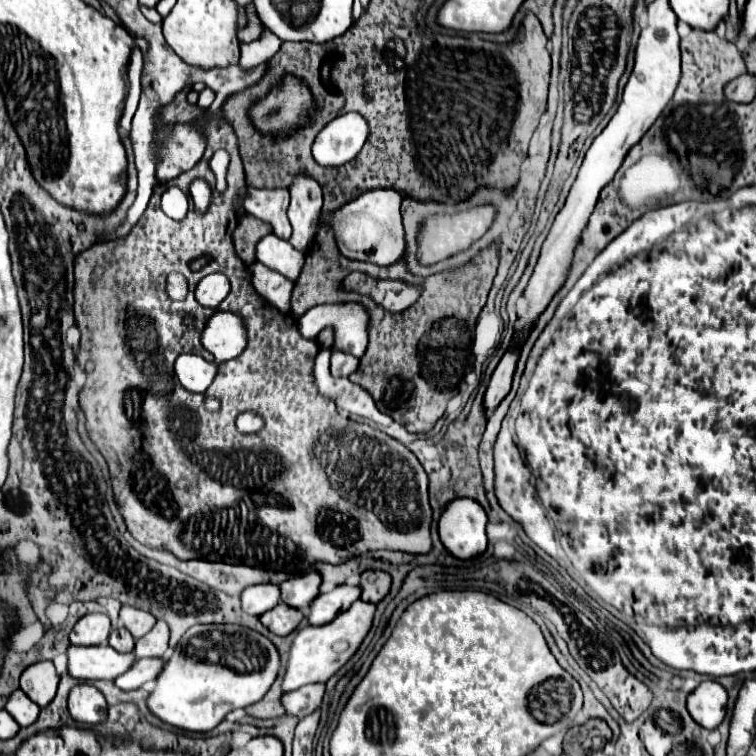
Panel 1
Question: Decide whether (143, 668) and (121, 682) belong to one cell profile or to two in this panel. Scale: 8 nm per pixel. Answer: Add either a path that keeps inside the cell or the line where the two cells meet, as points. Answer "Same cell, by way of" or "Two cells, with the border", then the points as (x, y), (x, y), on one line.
Same cell, by way of (135, 677)

